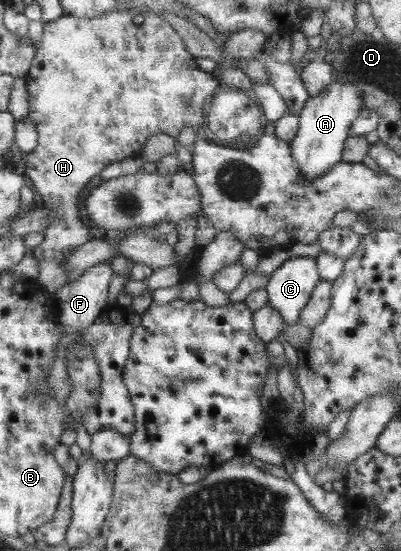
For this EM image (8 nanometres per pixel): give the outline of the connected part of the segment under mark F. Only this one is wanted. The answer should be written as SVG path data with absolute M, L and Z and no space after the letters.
M101 263L56 294L58 321L82 333L108 308L109 283L115 271Z

